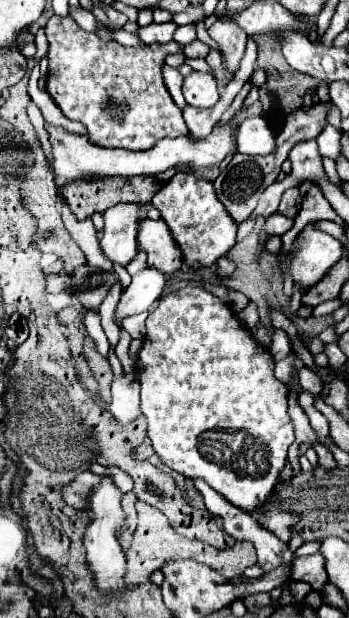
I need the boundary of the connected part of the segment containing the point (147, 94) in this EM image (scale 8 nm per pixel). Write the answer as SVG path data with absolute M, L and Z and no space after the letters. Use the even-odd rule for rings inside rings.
M52 16L44 30L50 44L46 92L66 118L86 126L88 140L94 146L148 150L160 138L188 134L182 110L174 104L160 76L166 54L182 52L184 46L174 40L148 46L104 44L94 32L80 30L72 18L60 16Z

